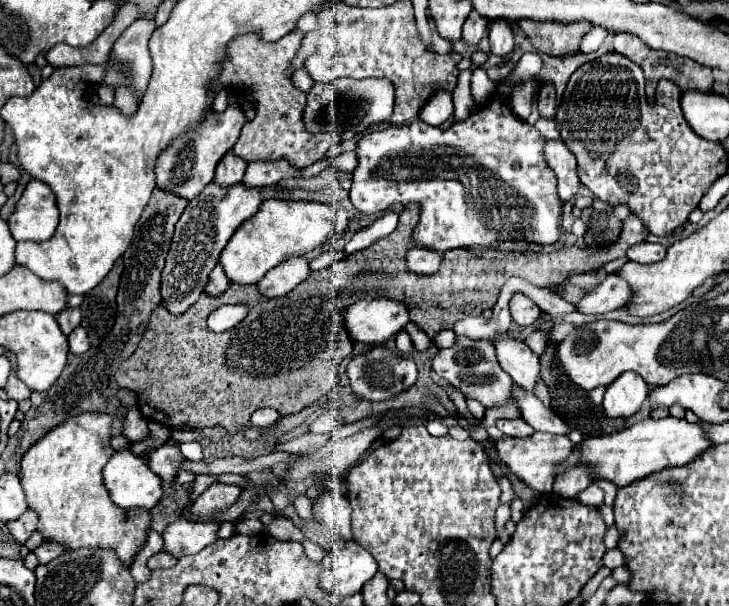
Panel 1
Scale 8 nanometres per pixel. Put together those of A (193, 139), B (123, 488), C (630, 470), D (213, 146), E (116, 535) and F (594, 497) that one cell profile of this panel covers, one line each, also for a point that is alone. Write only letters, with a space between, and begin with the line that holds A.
A D
B
C
E
F

